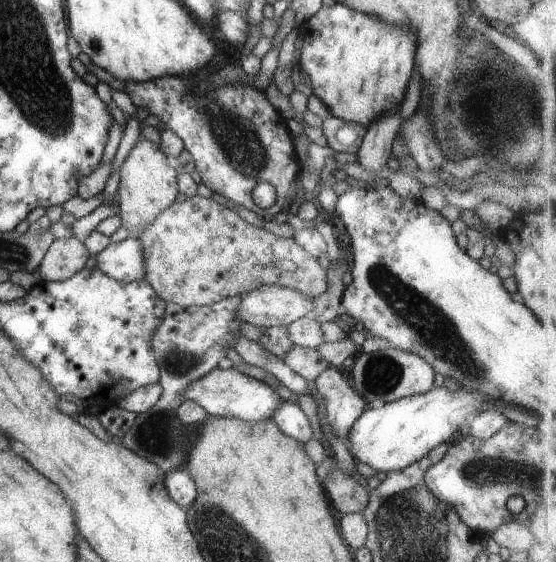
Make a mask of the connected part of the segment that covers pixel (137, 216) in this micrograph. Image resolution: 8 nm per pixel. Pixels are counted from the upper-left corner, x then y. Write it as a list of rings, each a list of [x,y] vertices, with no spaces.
[[[140,137],[121,165],[117,190],[121,226],[128,231],[128,237],[138,238],[145,227],[153,222],[161,211],[172,205],[180,190],[177,184],[176,164],[164,155],[156,142]]]

